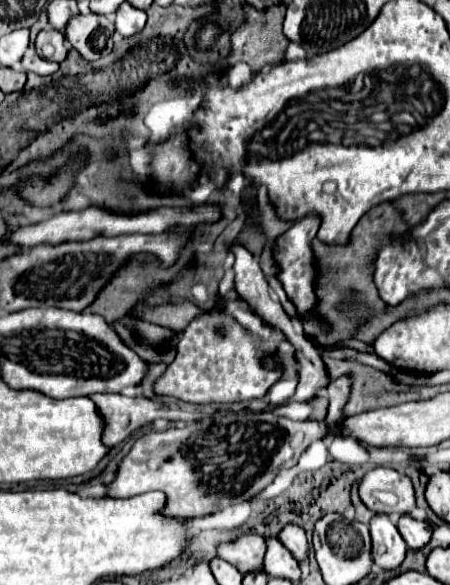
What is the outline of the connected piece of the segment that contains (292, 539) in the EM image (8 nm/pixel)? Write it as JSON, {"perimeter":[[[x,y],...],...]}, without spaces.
{"perimeter":[[[285,525],[281,531],[279,531],[279,541],[293,553],[293,557],[297,561],[303,561],[307,559],[307,537],[305,537],[305,531],[297,525]]]}

